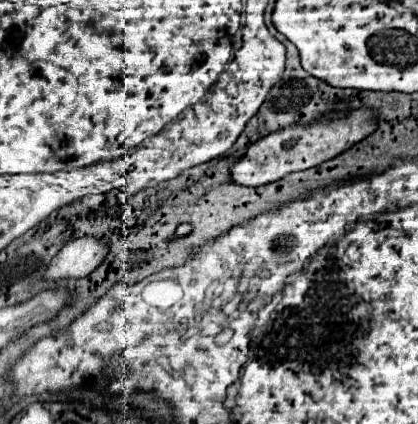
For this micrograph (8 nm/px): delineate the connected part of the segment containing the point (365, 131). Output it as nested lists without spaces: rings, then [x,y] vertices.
[[[359,107],[359,109],[353,109],[349,113],[349,117],[337,117],[333,121],[317,119],[307,125],[291,125],[285,129],[273,131],[267,137],[253,143],[247,149],[247,153],[243,155],[243,159],[239,159],[233,165],[233,169],[229,169],[231,181],[235,181],[237,185],[245,185],[245,187],[259,187],[259,185],[277,181],[287,173],[317,167],[323,161],[329,161],[329,159],[341,155],[355,143],[359,143],[365,137],[369,137],[371,133],[375,133],[377,121],[379,121],[379,115],[373,109]]]

